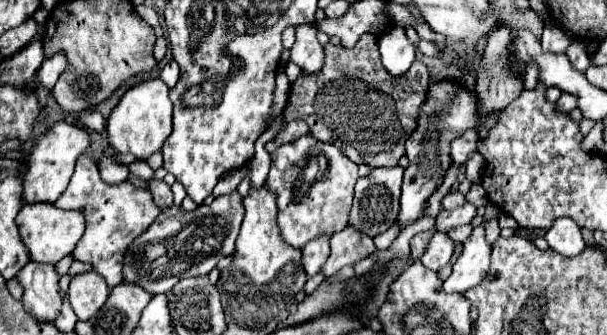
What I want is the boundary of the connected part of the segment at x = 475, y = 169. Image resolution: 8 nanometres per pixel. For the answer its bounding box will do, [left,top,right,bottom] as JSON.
[467,152,485,182]

